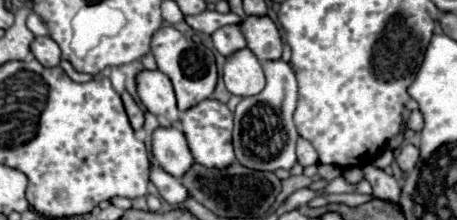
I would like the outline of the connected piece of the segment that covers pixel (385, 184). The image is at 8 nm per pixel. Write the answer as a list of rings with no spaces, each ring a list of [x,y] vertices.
[[[368,164],[362,168],[364,178],[372,184],[372,196],[388,202],[398,202],[400,198],[400,184],[394,180],[394,176],[386,174],[384,170],[376,168],[374,164]]]

